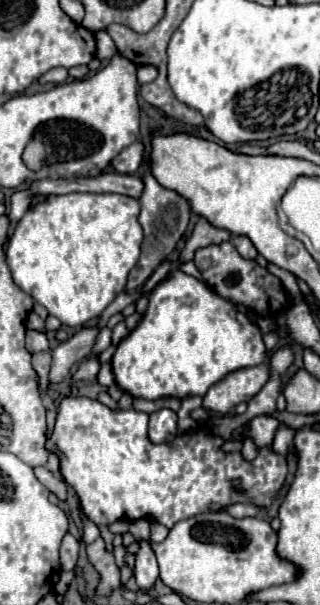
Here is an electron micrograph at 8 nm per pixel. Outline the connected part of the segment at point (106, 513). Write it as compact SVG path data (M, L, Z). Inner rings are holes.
M66 396L58 404L54 428L50 436L46 436L46 450L56 452L60 460L60 476L68 486L76 490L84 516L94 524L98 526L112 524L120 518L126 520L150 518L162 522L166 528L172 528L174 522L184 520L186 516L196 516L198 512L214 512L232 502L250 502L264 508L270 506L270 502L274 500L274 496L278 494L280 486L286 480L286 458L274 454L268 448L278 424L280 422L270 416L256 416L250 420L250 434L254 442L260 446L260 454L256 460L246 462L242 460L240 452L232 452L232 454L222 452L220 444L224 440L206 432L206 428L176 436L174 442L170 444L152 444L146 434L148 416L144 416L142 412L136 410L116 412L92 398ZM234 478L242 480L242 488L246 490L244 494L232 490L230 482Z

